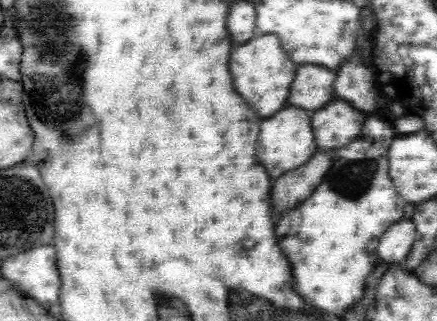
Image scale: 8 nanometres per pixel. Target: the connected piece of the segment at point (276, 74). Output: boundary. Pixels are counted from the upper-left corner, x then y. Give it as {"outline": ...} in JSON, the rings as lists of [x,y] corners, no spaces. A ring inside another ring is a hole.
{"outline":[[[256,34],[246,45],[236,47],[230,57],[230,73],[236,91],[246,99],[252,111],[262,117],[272,117],[288,105],[288,89],[296,75],[296,65],[288,59],[288,54],[284,55],[280,43],[277,35]]]}

